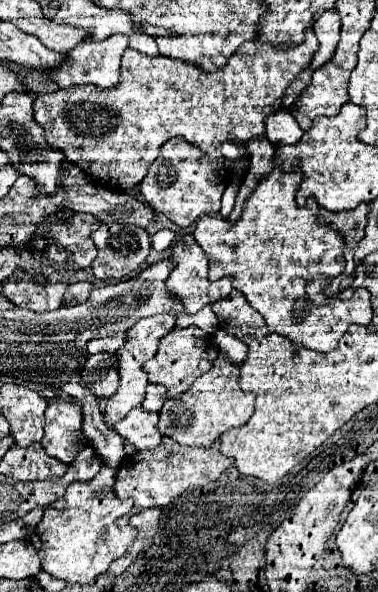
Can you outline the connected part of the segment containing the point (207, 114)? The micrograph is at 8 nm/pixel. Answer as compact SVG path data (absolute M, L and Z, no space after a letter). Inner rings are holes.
M305 30L305 42L301 46L289 46L289 50L277 50L277 46L265 46L265 42L243 42L229 62L217 70L205 74L199 66L177 62L165 56L145 56L135 50L125 50L121 60L121 82L109 90L101 90L93 84L69 86L57 92L41 94L35 98L35 122L45 130L47 144L65 152L69 162L75 162L95 182L103 182L117 190L133 188L147 174L149 164L157 158L163 142L175 136L183 136L187 142L201 146L203 150L221 148L223 156L231 162L241 162L241 150L247 148L251 138L265 134L265 118L283 108L283 94L293 84L297 74L309 66L317 52L317 38L311 30Z

